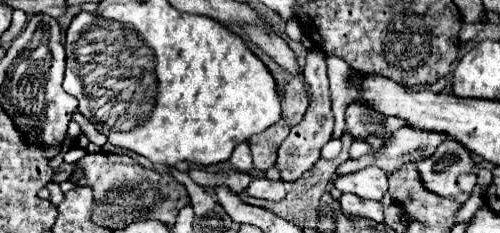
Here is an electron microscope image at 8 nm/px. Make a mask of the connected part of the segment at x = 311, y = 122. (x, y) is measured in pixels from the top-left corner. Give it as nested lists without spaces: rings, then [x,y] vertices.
[[[313,48],[307,56],[307,64],[303,70],[303,78],[311,88],[311,104],[303,116],[303,120],[289,132],[285,142],[279,146],[279,158],[275,166],[281,172],[283,182],[295,182],[301,178],[319,158],[323,146],[331,140],[333,134],[333,110],[331,110],[331,98],[329,98],[329,80],[327,80],[327,66],[325,66],[325,54],[317,48]]]

